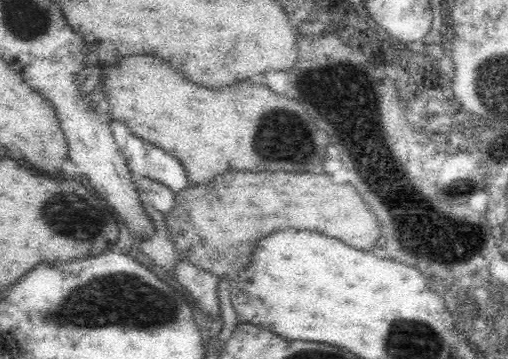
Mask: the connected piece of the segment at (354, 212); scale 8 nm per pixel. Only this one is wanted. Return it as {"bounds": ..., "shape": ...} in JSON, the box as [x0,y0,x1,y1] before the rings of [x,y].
{"bounds":[164,171,382,284],"shape":[[[226,171],[226,173],[221,173],[214,177],[212,181],[209,181],[207,184],[187,186],[175,194],[174,197],[174,209],[164,215],[164,220],[166,220],[166,226],[168,226],[168,233],[170,239],[174,242],[176,246],[176,251],[179,258],[188,260],[190,263],[194,264],[197,268],[201,268],[205,273],[215,275],[222,283],[230,284],[232,279],[240,277],[240,273],[244,273],[248,269],[248,265],[254,261],[254,251],[256,251],[256,243],[262,241],[262,237],[270,235],[270,233],[278,233],[282,229],[306,229],[306,231],[318,231],[322,235],[328,235],[328,237],[334,237],[343,241],[346,245],[350,247],[368,251],[372,247],[378,245],[380,237],[382,237],[382,226],[378,222],[378,217],[370,211],[370,207],[366,205],[364,197],[352,187],[352,185],[336,185],[332,181],[330,175],[326,173],[246,173],[246,171]]]}

